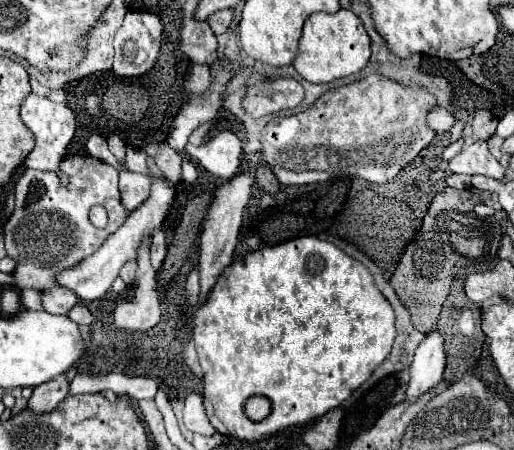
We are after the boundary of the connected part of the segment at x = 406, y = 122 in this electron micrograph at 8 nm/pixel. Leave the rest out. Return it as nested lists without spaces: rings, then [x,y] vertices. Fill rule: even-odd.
[[[369,75],[361,81],[325,93],[303,113],[271,119],[263,127],[259,141],[263,145],[263,157],[267,165],[283,185],[321,183],[339,175],[359,175],[373,183],[387,183],[435,137],[435,131],[425,123],[425,115],[431,107],[435,107],[435,97],[429,91],[405,87],[381,75]]]

